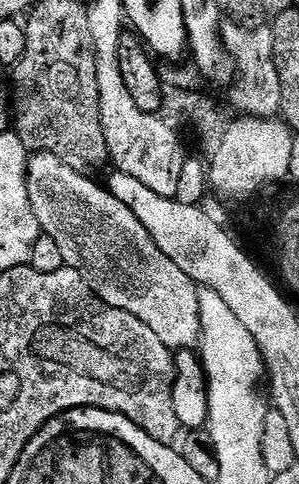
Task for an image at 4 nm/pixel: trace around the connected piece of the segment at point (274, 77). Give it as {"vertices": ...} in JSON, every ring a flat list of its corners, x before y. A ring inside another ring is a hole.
{"vertices":[[229,22,222,26,222,43,230,53,230,59,236,65,236,83,229,89,230,102,238,114,257,116,266,114,270,104,277,105,282,95,280,74,274,61,274,34,269,27,257,30,242,28,239,24],[238,82,238,85,236,85],[234,88,234,89,233,89]]}

